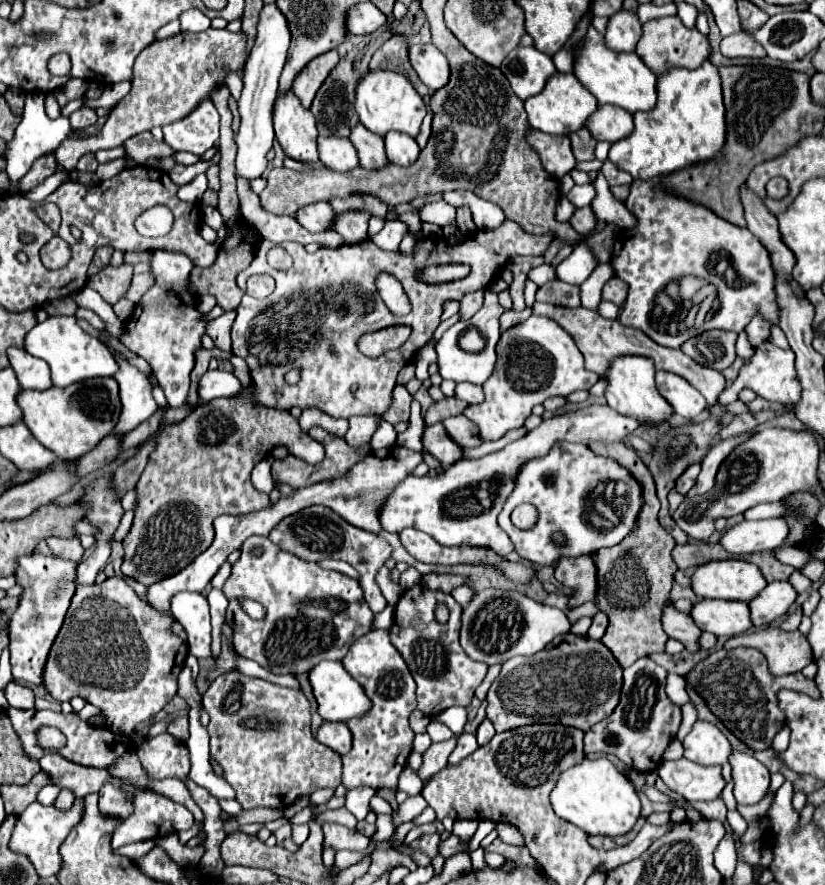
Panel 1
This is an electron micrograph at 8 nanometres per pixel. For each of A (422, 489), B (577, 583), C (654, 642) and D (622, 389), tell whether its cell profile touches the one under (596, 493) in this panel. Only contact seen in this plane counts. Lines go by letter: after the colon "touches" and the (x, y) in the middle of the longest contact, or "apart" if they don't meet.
A: touches (516, 481)
B: touches (575, 556)
C: touches (639, 493)
D: apart

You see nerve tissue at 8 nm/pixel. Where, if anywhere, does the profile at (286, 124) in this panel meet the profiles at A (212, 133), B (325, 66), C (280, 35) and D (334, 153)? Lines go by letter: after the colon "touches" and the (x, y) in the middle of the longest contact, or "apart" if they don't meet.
A: apart
B: touches (299, 100)
C: touches (273, 116)
D: touches (318, 149)

